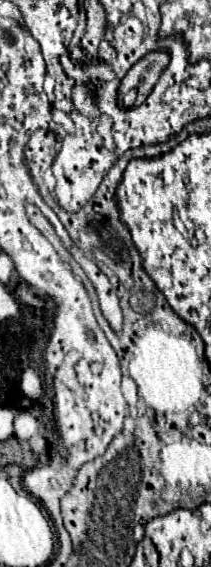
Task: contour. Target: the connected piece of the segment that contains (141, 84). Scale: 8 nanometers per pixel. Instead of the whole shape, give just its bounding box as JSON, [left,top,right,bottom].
[120,51,170,105]

